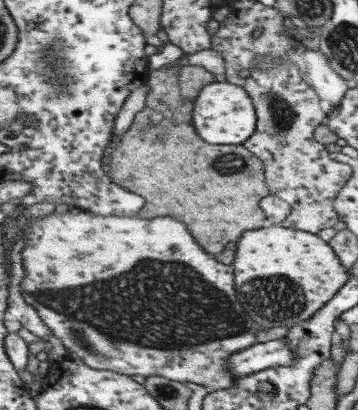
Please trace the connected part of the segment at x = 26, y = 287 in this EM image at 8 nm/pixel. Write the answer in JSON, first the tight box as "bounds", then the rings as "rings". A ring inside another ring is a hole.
{"bounds":[21,208,264,390],"rings":[[[57,208],[47,216],[31,220],[28,213],[22,218],[28,223],[23,228],[23,234],[29,237],[27,246],[23,248],[23,267],[25,267],[25,278],[21,282],[23,297],[29,305],[33,305],[49,329],[59,338],[65,349],[71,351],[70,356],[82,359],[93,369],[109,370],[125,375],[142,375],[145,378],[151,375],[161,375],[179,381],[181,383],[193,382],[208,390],[231,389],[237,385],[239,376],[235,376],[229,370],[229,359],[235,353],[245,351],[249,347],[259,343],[259,333],[264,326],[256,322],[245,311],[245,307],[239,301],[237,289],[235,289],[235,269],[231,265],[219,263],[215,255],[207,253],[191,235],[185,223],[173,219],[173,217],[155,217],[155,219],[141,219],[141,217],[101,217],[95,212],[80,209],[80,211],[68,211],[66,208]]]}

